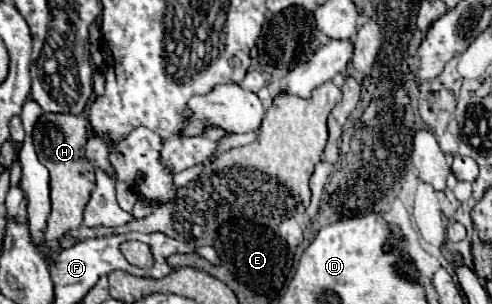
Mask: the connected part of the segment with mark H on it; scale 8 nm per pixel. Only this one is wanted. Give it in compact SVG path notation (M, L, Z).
M41 114L33 128L33 146L39 162L49 170L51 188L51 214L43 230L45 240L57 240L67 230L79 228L83 222L83 208L93 190L93 166L85 158L87 144L87 118L73 114Z

